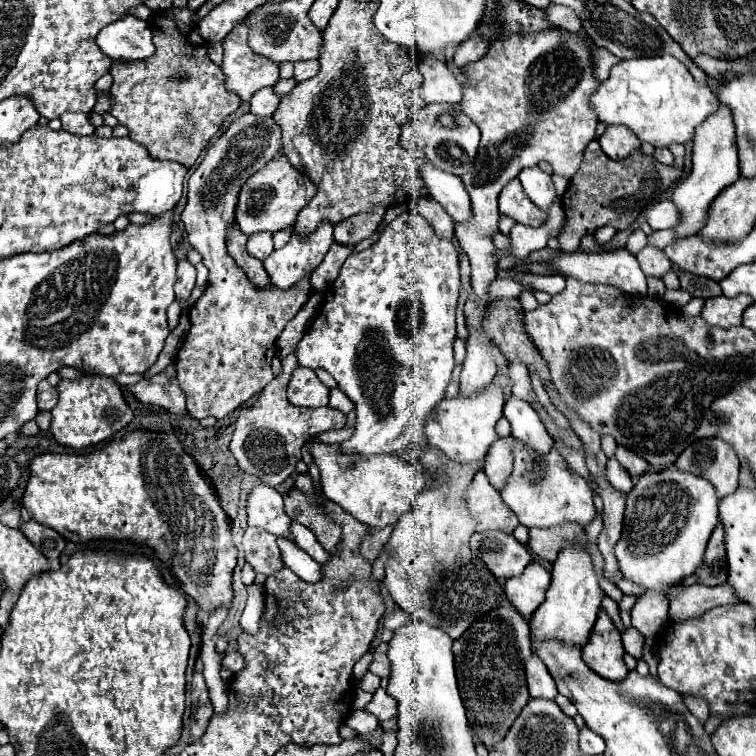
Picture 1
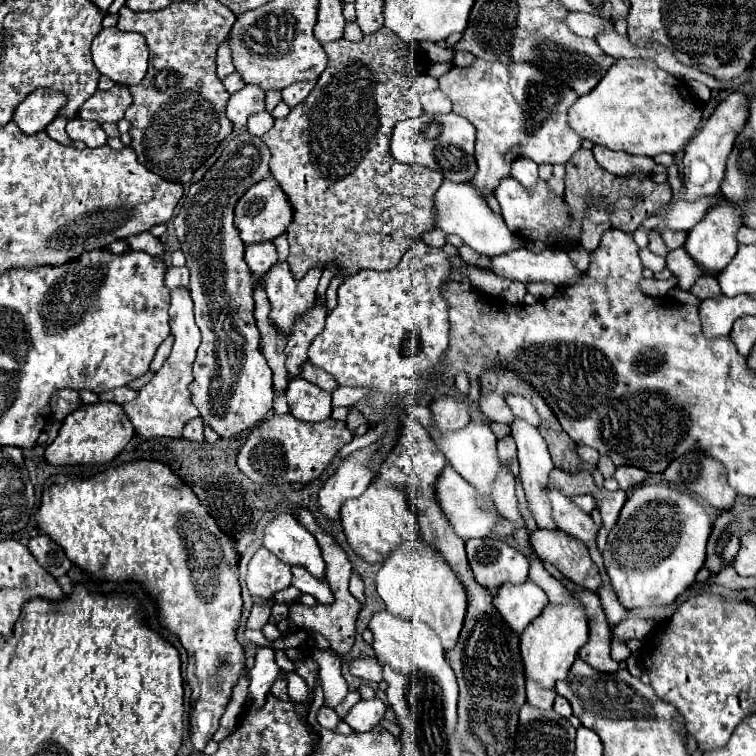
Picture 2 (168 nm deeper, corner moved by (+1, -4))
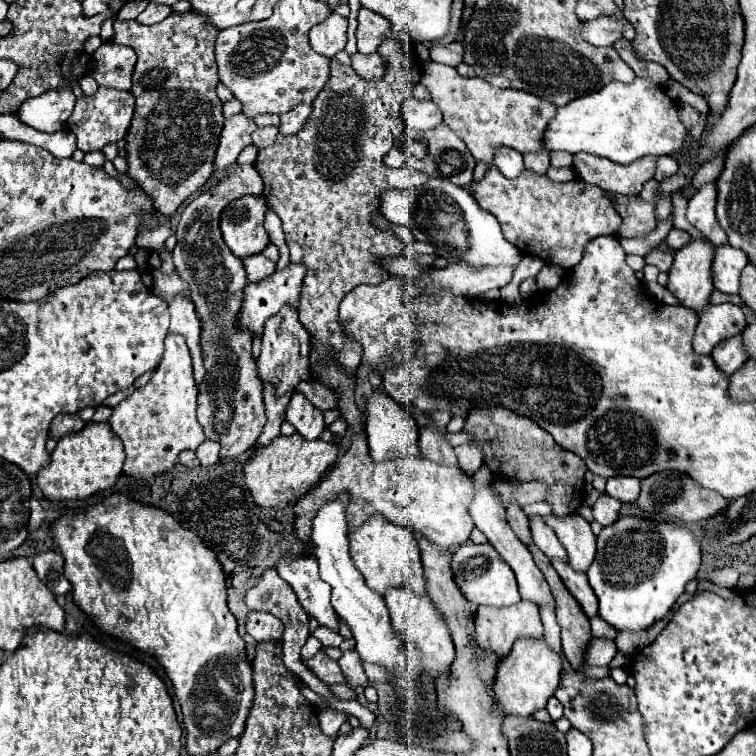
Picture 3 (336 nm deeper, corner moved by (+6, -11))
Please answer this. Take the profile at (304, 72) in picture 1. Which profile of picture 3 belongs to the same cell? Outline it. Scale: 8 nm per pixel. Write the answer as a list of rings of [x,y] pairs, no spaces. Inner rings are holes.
[[[300,103],[292,111],[288,111],[286,115],[280,115],[280,133],[284,133],[284,135],[298,133],[302,129],[302,125],[306,123],[310,111],[312,111],[312,105]]]

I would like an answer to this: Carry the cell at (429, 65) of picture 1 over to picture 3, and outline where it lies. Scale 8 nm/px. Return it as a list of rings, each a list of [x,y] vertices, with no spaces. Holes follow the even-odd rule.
[[[406,99],[402,105],[402,119],[410,129],[432,129],[442,123],[442,111],[432,101]]]

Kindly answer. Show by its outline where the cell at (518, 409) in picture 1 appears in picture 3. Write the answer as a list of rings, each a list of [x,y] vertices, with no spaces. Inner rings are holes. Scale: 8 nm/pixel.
[[[532,515],[532,517],[530,517],[530,531],[532,531],[534,543],[544,551],[544,555],[546,555],[548,559],[558,557],[558,559],[566,561],[566,551],[564,551],[564,547],[560,545],[560,541],[558,541],[558,537],[554,535],[554,531],[544,523],[542,515]]]

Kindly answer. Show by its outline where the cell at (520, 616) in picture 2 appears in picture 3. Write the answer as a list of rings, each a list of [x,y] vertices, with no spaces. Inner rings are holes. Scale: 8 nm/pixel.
[[[518,601],[510,607],[478,607],[476,611],[476,643],[488,651],[494,651],[498,657],[506,657],[512,651],[512,645],[520,637],[540,639],[542,637],[542,621],[538,615],[538,605],[530,601]]]

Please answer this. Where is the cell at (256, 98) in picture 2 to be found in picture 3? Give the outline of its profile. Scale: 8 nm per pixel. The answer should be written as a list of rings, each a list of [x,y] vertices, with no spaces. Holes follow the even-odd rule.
[[[238,113],[224,121],[224,129],[220,135],[220,145],[216,151],[214,165],[216,169],[226,169],[236,161],[240,151],[250,143],[250,135],[256,131],[256,123],[252,119],[246,119],[246,115]]]

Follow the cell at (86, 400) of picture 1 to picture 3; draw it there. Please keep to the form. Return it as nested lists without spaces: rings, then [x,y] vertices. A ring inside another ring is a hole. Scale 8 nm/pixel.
[[[88,423],[82,431],[66,435],[58,441],[56,449],[50,453],[50,463],[38,473],[38,485],[46,499],[86,499],[96,491],[112,487],[124,465],[124,447],[118,435],[110,431],[108,423]]]

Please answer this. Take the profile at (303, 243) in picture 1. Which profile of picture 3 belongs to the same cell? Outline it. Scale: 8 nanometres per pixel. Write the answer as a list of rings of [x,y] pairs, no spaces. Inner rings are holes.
[[[286,305],[264,323],[262,353],[258,357],[258,373],[262,381],[270,381],[280,393],[292,391],[302,379],[308,379],[308,355],[310,355],[310,333],[302,327],[294,307]]]

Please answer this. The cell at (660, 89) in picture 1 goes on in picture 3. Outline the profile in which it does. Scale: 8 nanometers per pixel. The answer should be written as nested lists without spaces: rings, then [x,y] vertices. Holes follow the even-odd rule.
[[[636,77],[634,83],[610,81],[600,91],[558,107],[556,117],[546,127],[544,143],[550,151],[568,151],[572,155],[586,151],[628,165],[648,155],[676,155],[686,135],[686,127],[678,119],[678,103],[666,95],[664,87],[646,77]]]

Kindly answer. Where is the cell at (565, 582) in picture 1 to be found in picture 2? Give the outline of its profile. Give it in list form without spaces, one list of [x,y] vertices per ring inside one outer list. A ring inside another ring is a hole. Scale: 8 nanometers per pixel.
[[[567,592],[567,598],[561,606],[547,606],[541,616],[537,616],[521,634],[519,650],[525,678],[537,682],[545,690],[555,690],[555,682],[567,678],[567,672],[573,666],[579,648],[587,642],[587,636],[589,626],[585,620],[585,612],[575,596]]]

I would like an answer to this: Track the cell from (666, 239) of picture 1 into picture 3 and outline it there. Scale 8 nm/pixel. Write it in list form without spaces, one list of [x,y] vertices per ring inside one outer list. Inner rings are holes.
[[[672,227],[672,231],[670,231],[668,237],[666,237],[666,245],[668,245],[672,251],[678,251],[678,249],[684,247],[688,241],[690,241],[690,235],[688,235],[686,231],[676,229],[676,227]]]

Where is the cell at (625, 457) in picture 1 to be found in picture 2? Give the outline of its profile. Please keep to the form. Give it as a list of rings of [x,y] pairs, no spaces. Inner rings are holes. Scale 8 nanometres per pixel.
[[[619,466],[619,468],[615,470],[615,474],[613,474],[613,478],[617,480],[617,484],[619,484],[621,490],[631,490],[633,486],[645,482],[647,476],[649,476],[649,474],[647,474],[645,470],[635,468],[635,466]]]

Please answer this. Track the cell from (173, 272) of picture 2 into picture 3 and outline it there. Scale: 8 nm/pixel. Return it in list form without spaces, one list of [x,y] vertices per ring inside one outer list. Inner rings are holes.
[[[178,293],[174,295],[174,299],[168,303],[170,307],[170,333],[174,331],[182,331],[182,335],[186,337],[186,343],[190,347],[190,353],[194,357],[194,379],[196,379],[196,385],[200,385],[200,379],[204,377],[204,367],[202,367],[202,359],[200,359],[200,347],[198,347],[198,341],[200,341],[200,321],[194,313],[194,305],[192,301]]]

